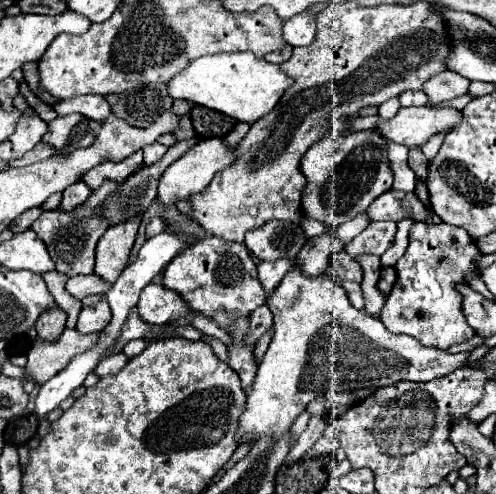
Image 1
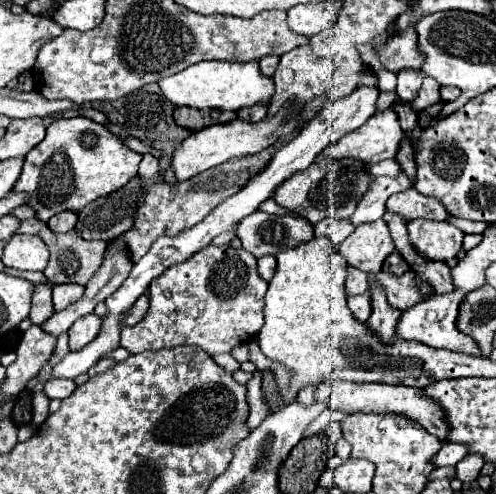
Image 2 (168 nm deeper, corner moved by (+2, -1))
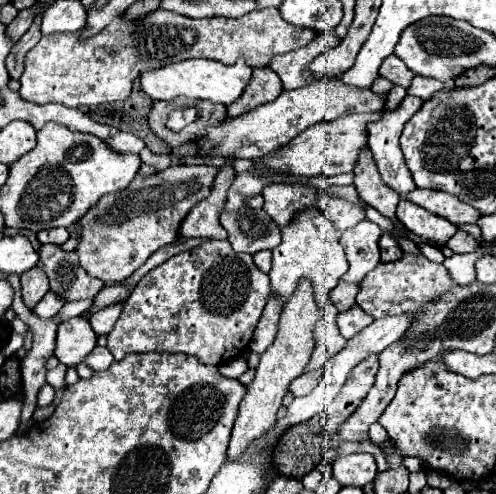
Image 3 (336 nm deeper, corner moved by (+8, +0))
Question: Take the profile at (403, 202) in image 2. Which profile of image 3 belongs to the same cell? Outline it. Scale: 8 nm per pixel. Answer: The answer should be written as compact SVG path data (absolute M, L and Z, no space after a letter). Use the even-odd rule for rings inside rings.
M412 190L404 196L404 200L412 200L414 204L418 204L420 208L442 216L446 220L450 220L452 224L460 226L460 224L472 224L480 218L480 212L474 210L472 206L464 204L462 200L458 200L456 196L448 194L448 192L436 192L436 190Z

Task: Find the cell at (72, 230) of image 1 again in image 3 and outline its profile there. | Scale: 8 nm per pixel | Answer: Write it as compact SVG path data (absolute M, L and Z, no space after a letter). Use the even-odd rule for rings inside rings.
M56 244L40 246L40 262L38 268L48 276L50 290L58 292L66 300L82 300L94 298L104 286L102 280L96 280L80 268L76 250L62 250Z

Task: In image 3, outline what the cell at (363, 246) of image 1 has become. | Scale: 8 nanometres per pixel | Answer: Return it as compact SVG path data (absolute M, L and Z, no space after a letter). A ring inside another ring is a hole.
M362 220L360 224L348 228L340 236L340 244L350 264L342 280L358 284L372 268L376 268L376 264L380 264L380 248L378 248L380 236L382 236L380 226L370 220Z

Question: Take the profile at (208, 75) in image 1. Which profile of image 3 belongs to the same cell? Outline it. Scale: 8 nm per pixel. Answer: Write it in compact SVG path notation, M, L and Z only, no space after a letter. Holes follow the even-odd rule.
M184 60L184 62L176 62L158 70L144 72L140 78L140 84L142 84L142 90L152 100L172 100L178 96L188 96L188 98L210 100L210 102L228 106L240 98L250 76L252 76L252 68L244 64L244 60L238 60L232 66L220 64L216 60Z

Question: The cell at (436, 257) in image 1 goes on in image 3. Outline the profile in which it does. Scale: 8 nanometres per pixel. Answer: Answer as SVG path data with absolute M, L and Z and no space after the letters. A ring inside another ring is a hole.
M400 200L396 216L410 232L414 232L426 242L434 242L436 246L444 246L458 230L452 222L430 214L408 200Z

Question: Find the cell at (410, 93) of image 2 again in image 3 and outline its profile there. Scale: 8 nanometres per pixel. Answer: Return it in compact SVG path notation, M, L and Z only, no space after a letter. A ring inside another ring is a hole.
M388 56L388 60L384 60L384 64L380 66L380 76L388 78L392 84L396 86L402 86L402 88L410 88L412 84L412 78L414 78L414 72L396 56Z

